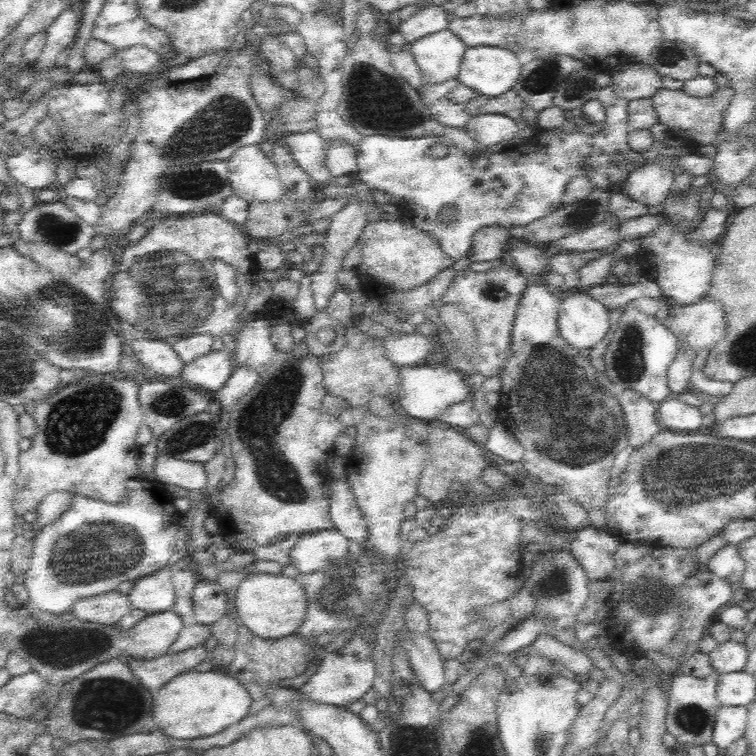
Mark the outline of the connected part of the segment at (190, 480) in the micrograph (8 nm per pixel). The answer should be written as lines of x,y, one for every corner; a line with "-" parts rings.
156,454
154,466
154,478
162,484
182,486
186,490
202,490
208,480
204,464
178,460
170,454

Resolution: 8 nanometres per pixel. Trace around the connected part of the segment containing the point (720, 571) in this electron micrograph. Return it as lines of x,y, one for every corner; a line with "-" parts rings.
726,544
722,550
718,550
710,558
708,570
716,578
722,578
722,580
726,580
726,582
730,582
730,584
734,584
738,588
738,582
742,580
742,576
746,572
746,562
740,558
738,546

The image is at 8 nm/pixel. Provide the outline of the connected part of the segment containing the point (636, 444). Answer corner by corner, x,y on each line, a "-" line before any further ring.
620,390
618,402
624,412
626,420
626,430
628,430
628,446
634,450
640,448
642,444
650,442
656,434
660,434
658,426
658,404
650,402
648,398
636,394
634,390

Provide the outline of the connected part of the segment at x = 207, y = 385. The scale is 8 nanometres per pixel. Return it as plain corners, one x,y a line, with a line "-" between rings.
224,348
224,350
212,350
210,354
186,364
180,378
192,388
198,390
204,388
204,392
210,392
214,396
232,378
234,370
236,366
232,360
232,352

